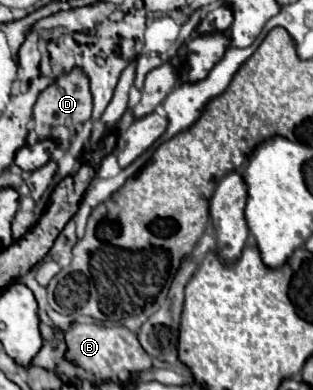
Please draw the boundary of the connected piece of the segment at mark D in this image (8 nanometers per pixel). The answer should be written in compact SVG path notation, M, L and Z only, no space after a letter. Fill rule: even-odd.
M64 73L56 77L52 85L48 85L34 103L34 131L38 133L38 139L52 139L56 143L64 143L72 137L76 125L84 123L92 115L92 93L90 93L90 81L84 73Z

